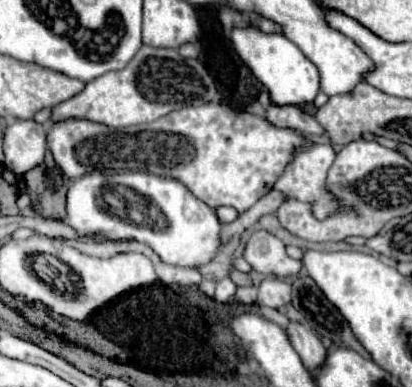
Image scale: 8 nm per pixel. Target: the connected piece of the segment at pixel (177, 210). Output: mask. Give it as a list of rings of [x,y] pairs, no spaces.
[[[100,172],[86,174],[68,190],[68,218],[66,222],[80,234],[96,234],[106,240],[136,240],[150,246],[162,262],[178,268],[200,268],[210,264],[222,248],[222,224],[214,210],[198,200],[184,184],[174,178],[160,178],[146,172],[120,172],[104,176]]]

